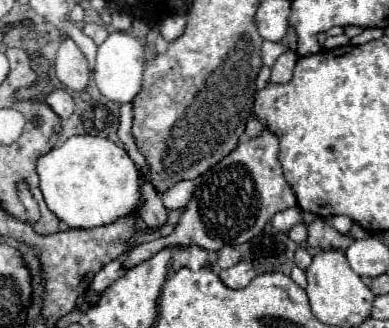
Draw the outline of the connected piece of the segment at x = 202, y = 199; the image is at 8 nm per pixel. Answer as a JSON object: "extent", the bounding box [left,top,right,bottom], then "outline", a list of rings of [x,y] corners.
{"extent":[124,130,296,268],"outline":[[[264,130],[258,138],[250,138],[248,142],[238,144],[226,158],[222,158],[202,176],[200,186],[194,190],[188,206],[180,216],[180,222],[170,236],[134,246],[126,254],[124,264],[132,268],[168,246],[190,248],[196,244],[204,250],[218,252],[226,244],[244,244],[258,236],[276,212],[282,212],[294,204],[296,196],[284,180],[282,166],[278,162],[278,140],[272,132]]]}

